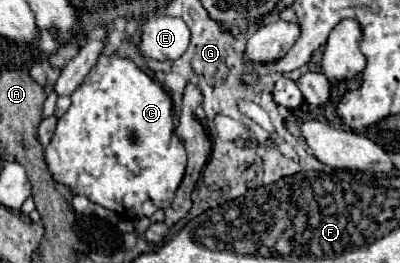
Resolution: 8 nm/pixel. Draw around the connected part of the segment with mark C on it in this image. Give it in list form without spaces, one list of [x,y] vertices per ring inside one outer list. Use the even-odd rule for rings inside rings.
[[[102,54],[98,64],[72,94],[68,112],[58,120],[54,138],[46,148],[46,162],[56,182],[70,186],[74,194],[82,194],[90,202],[126,218],[150,218],[156,210],[166,210],[186,170],[186,150],[174,132],[172,100],[168,92],[132,60]]]

